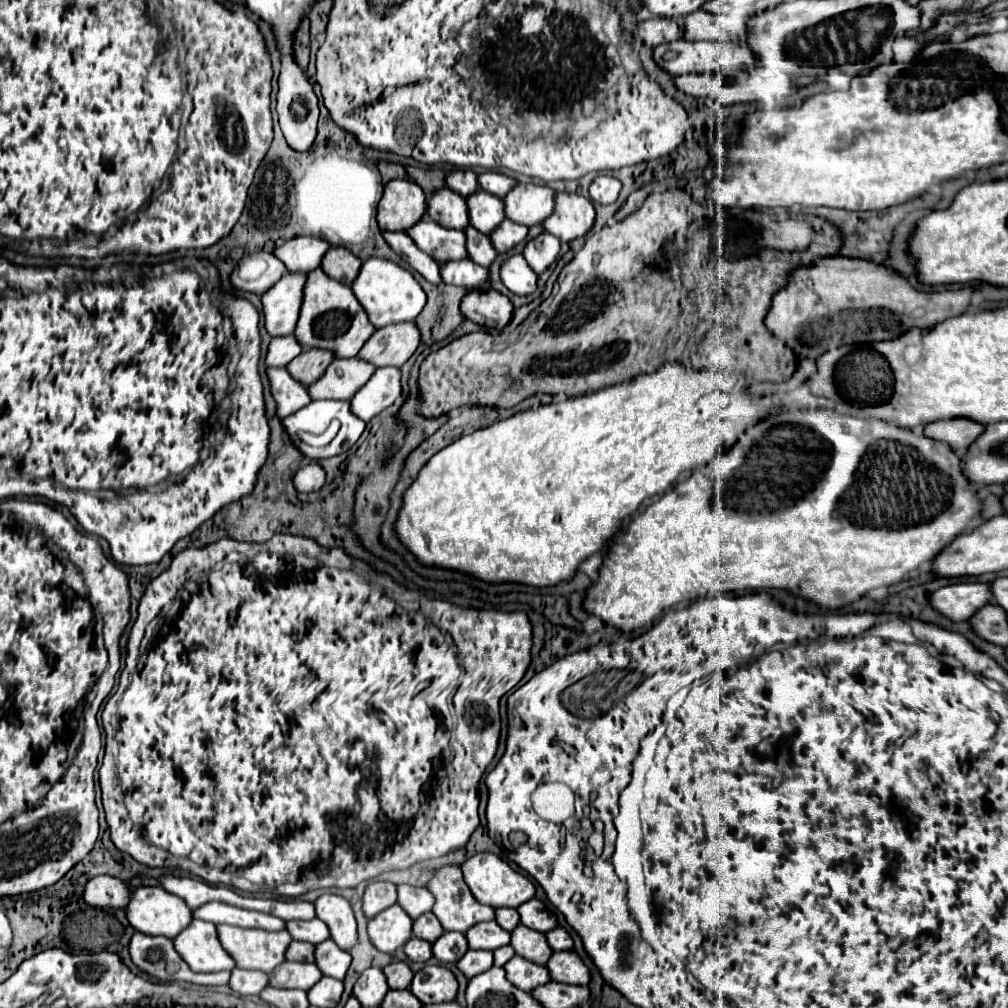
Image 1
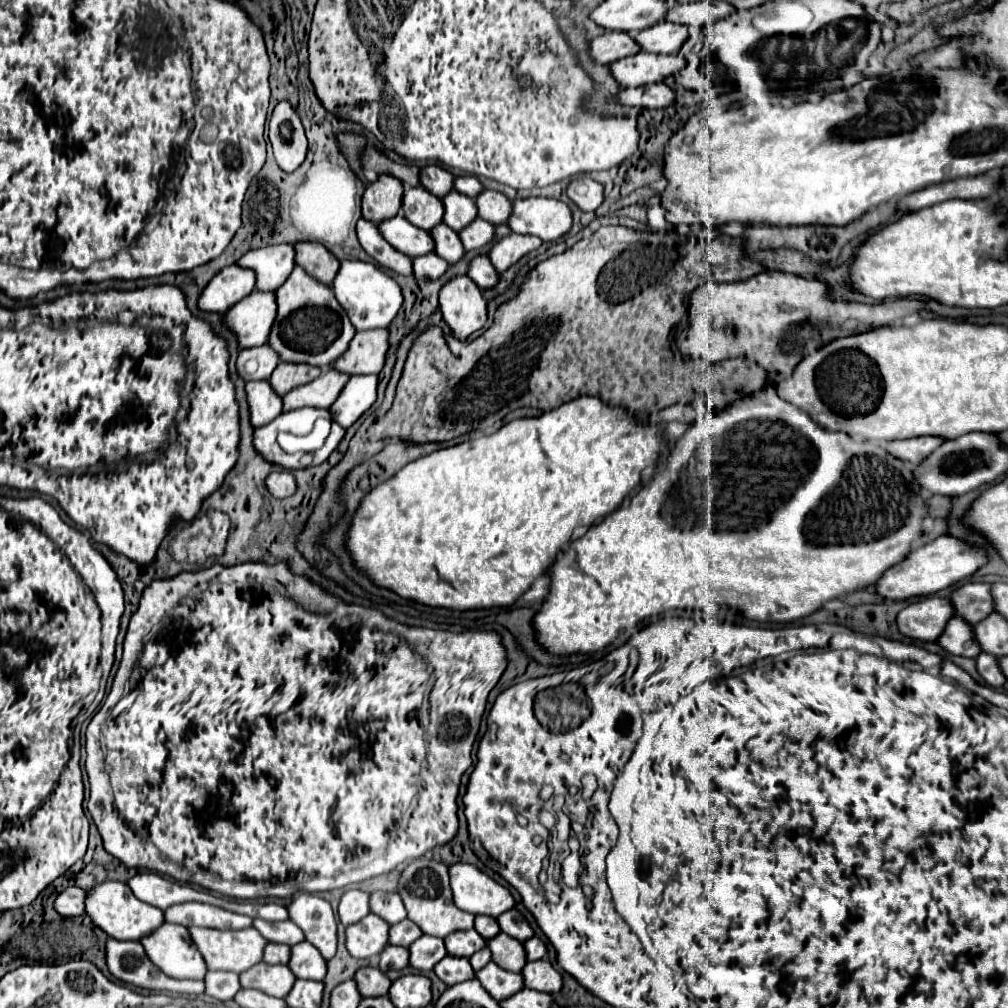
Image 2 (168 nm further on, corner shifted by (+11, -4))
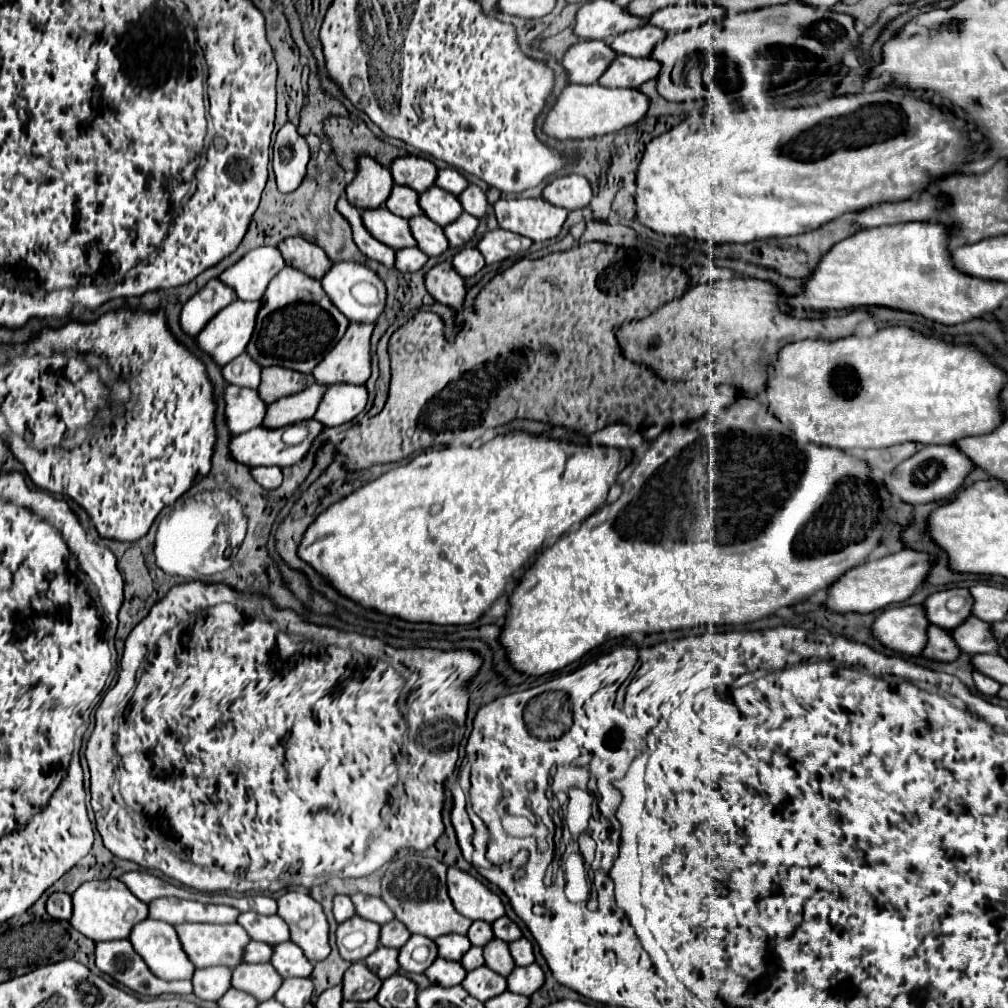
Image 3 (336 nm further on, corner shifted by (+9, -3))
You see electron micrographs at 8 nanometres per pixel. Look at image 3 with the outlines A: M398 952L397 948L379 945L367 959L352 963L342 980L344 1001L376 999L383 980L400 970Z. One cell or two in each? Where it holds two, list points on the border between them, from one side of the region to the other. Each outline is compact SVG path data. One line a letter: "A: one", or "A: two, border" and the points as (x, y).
A: two, border (364, 960), (366, 965), (382, 980)

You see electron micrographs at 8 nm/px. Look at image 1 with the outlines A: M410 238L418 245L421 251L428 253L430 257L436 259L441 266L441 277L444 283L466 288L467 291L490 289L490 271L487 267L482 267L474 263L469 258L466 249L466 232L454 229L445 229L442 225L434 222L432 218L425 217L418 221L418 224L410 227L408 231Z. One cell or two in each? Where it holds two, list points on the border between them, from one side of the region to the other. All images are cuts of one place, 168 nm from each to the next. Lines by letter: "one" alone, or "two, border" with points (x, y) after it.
A: two, border (469, 258), (450, 260), (442, 265)

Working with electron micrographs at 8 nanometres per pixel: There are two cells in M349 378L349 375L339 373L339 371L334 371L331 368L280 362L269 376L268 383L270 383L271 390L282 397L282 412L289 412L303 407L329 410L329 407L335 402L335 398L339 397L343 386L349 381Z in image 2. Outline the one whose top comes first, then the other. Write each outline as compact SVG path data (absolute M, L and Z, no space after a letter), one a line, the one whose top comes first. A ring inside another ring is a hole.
M280 362L269 376L268 383L270 383L271 390L283 398L283 395L289 393L292 389L317 379L321 372L322 368L320 367Z
M322 368L322 372L317 379L292 389L283 395L282 412L293 411L303 407L314 407L328 409L335 398L343 390L343 386L349 381L350 376L331 368Z

